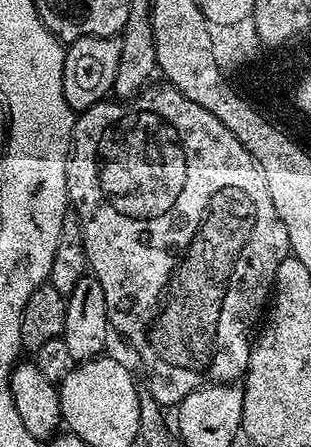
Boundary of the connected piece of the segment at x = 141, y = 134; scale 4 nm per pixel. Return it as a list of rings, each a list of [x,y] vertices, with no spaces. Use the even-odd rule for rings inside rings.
[[[149,85],[128,101],[96,103],[95,106],[88,107],[76,116],[73,139],[89,140],[85,143],[85,156],[82,159],[71,157],[67,161],[67,189],[72,210],[81,223],[88,266],[99,281],[99,285],[103,285],[109,326],[116,334],[118,331],[125,338],[122,340],[128,346],[137,350],[140,366],[142,368],[145,366],[149,370],[148,390],[163,408],[169,409],[180,404],[186,395],[198,391],[206,384],[233,383],[244,376],[245,370],[249,368],[251,336],[270,302],[279,265],[283,260],[290,258],[291,252],[287,229],[279,213],[275,213],[275,201],[271,201],[271,192],[267,190],[267,177],[259,161],[255,161],[255,157],[247,153],[247,149],[235,137],[235,133],[231,133],[231,129],[227,129],[227,125],[223,125],[223,121],[219,121],[215,113],[191,101],[176,87],[164,86]]]

